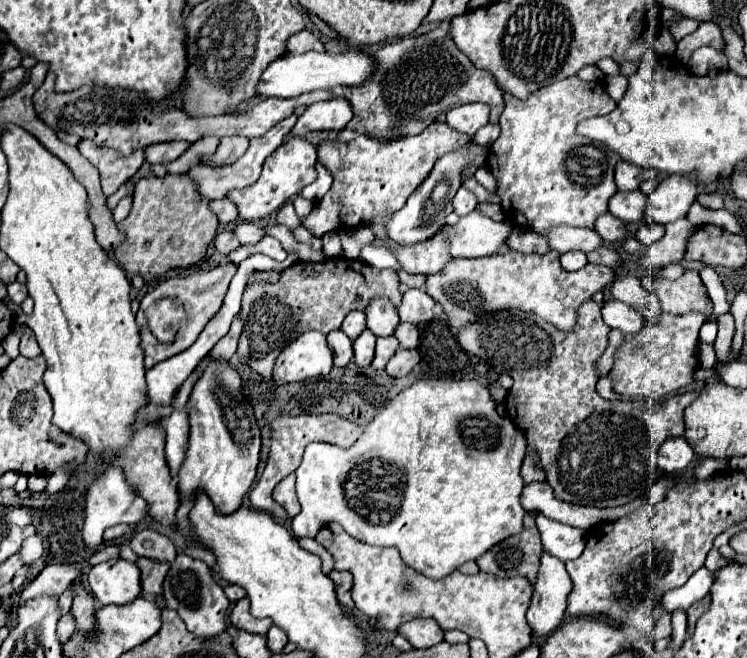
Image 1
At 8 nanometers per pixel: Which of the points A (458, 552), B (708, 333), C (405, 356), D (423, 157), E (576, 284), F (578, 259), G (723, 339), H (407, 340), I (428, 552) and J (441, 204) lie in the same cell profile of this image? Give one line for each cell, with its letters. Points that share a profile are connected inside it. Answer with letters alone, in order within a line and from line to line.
A I
B
C
D
E
F
G
H
J

